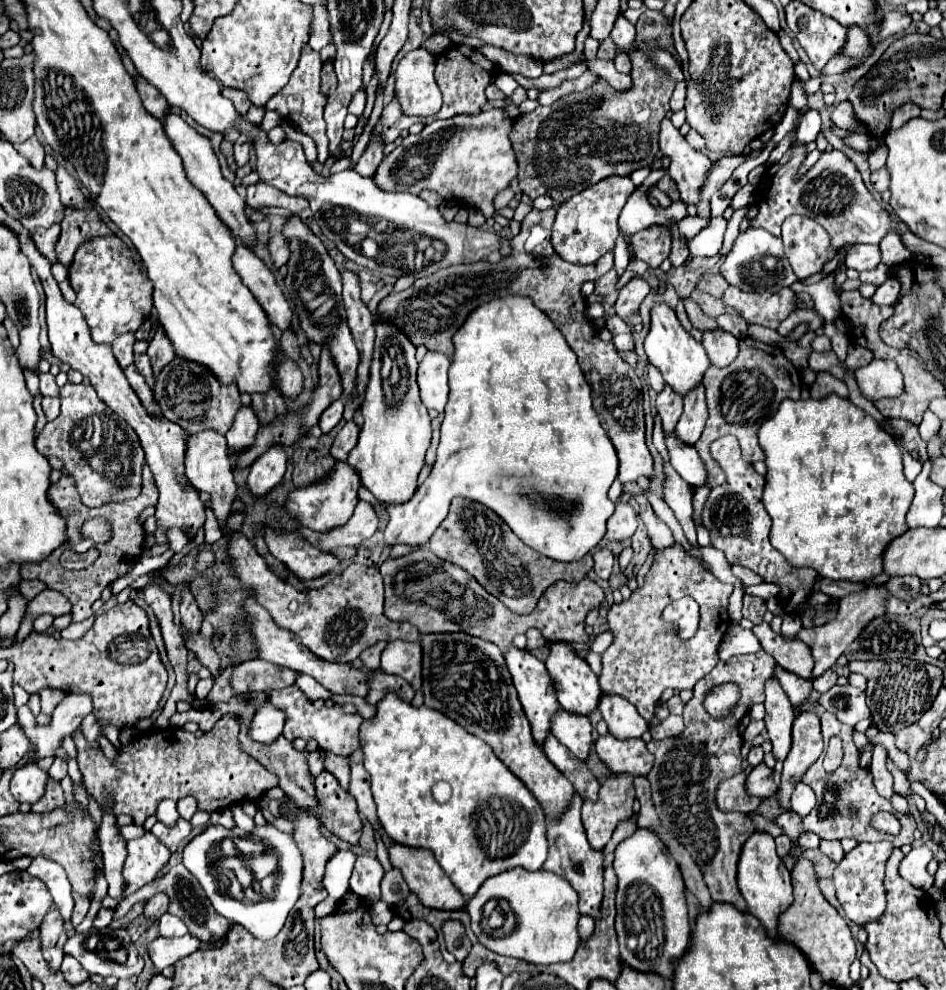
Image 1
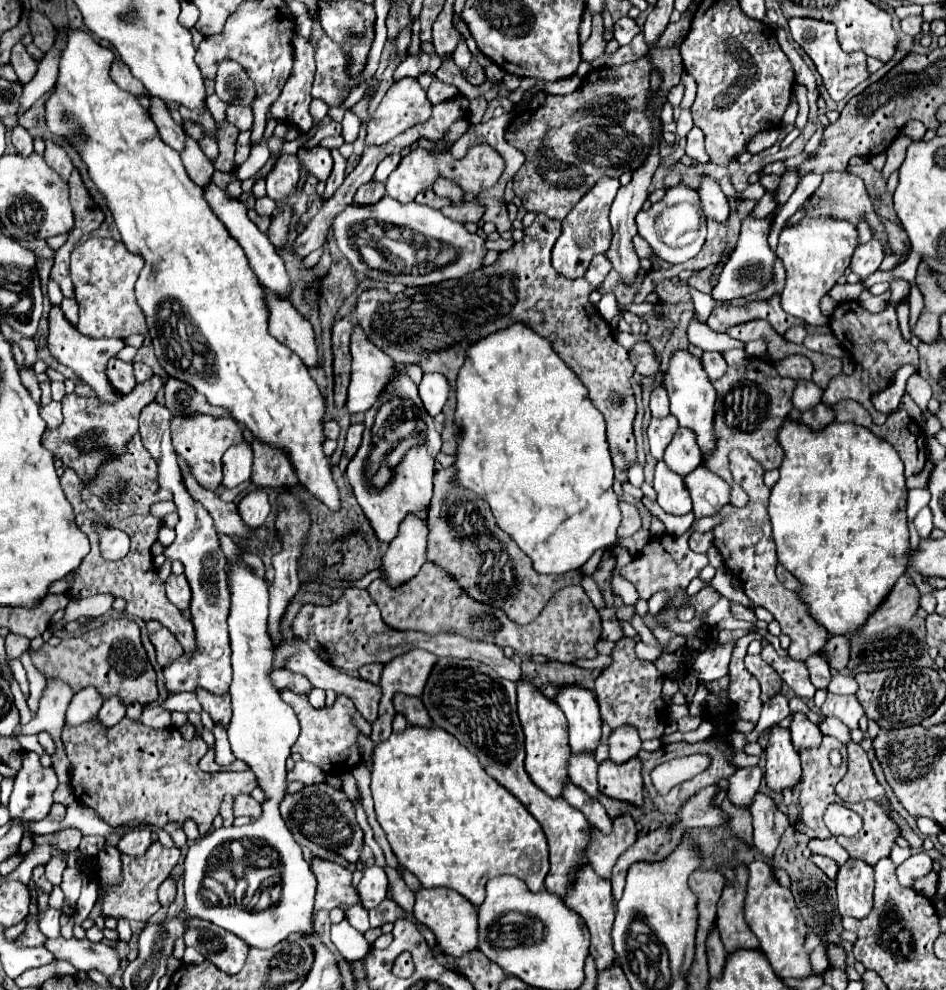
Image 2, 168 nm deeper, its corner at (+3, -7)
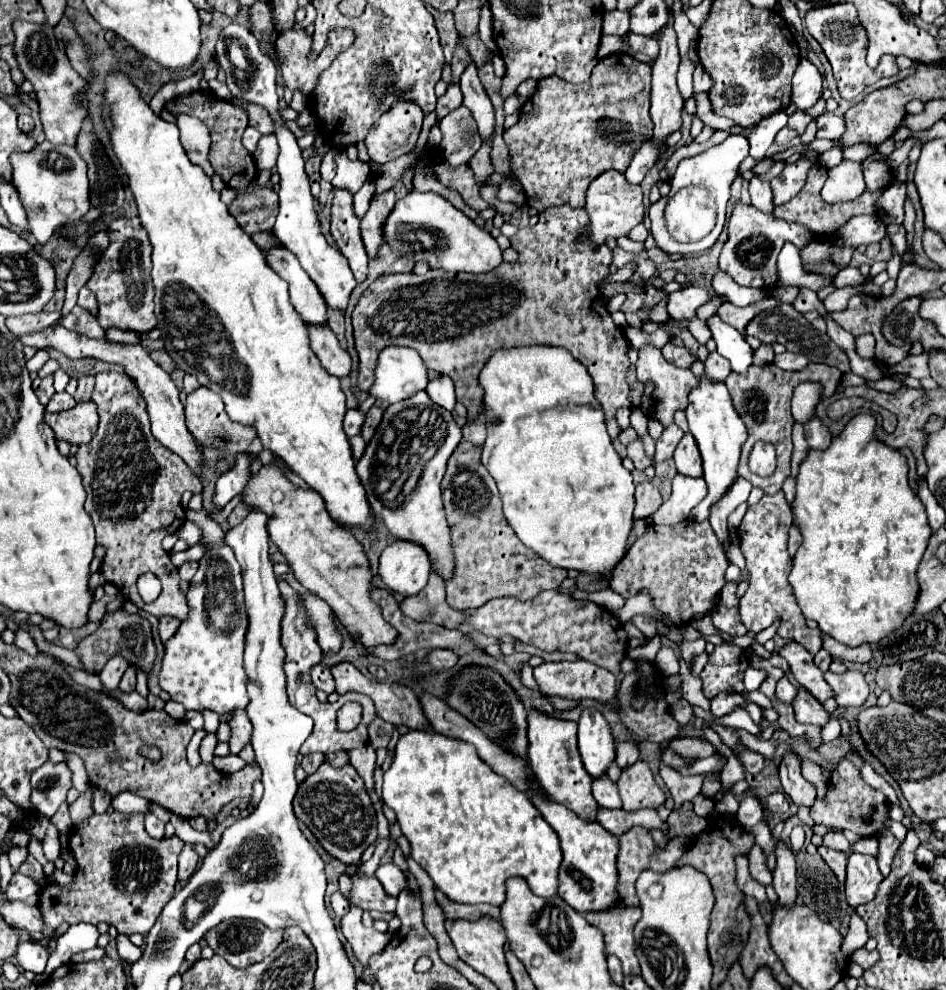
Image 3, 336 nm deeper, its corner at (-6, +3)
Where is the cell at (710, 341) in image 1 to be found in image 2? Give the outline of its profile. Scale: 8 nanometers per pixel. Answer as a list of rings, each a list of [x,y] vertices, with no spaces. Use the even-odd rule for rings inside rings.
[[[704,352],[704,356],[702,356],[700,362],[702,362],[702,368],[706,370],[710,382],[718,380],[718,378],[726,372],[726,368],[728,368],[728,364],[726,364],[726,360],[722,358],[720,352]]]

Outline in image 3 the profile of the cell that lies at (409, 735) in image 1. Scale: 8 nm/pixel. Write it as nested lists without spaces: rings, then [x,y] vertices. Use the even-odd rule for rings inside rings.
[[[411,730],[407,734],[403,734],[397,742],[395,748],[395,758],[391,768],[383,774],[383,802],[395,812],[397,822],[401,826],[403,836],[409,840],[411,844],[411,856],[417,864],[421,864],[427,874],[431,876],[431,880],[435,882],[435,886],[453,902],[463,902],[463,904],[493,904],[497,906],[499,902],[503,902],[505,896],[505,880],[511,876],[523,876],[531,890],[537,896],[549,898],[557,894],[557,872],[559,872],[559,864],[561,864],[561,848],[559,848],[559,838],[555,834],[555,830],[551,830],[551,826],[545,822],[545,818],[541,816],[541,812],[531,804],[531,800],[527,800],[527,796],[523,792],[519,792],[517,788],[511,788],[511,782],[505,780],[503,776],[495,776],[495,772],[477,756],[475,748],[471,748],[471,744],[457,740],[457,738],[449,738],[443,734],[437,734],[433,730]]]

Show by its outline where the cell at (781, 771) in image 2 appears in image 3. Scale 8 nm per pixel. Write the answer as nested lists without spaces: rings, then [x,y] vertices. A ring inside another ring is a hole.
[[[793,750],[785,752],[779,764],[779,778],[783,784],[785,794],[797,804],[797,806],[809,806],[815,802],[815,786],[803,778],[801,774],[801,756]]]

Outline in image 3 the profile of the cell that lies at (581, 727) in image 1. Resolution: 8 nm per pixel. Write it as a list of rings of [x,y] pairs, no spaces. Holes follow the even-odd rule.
[[[597,776],[593,780],[593,796],[599,806],[605,806],[605,808],[619,808],[621,806],[617,784],[609,776]]]

